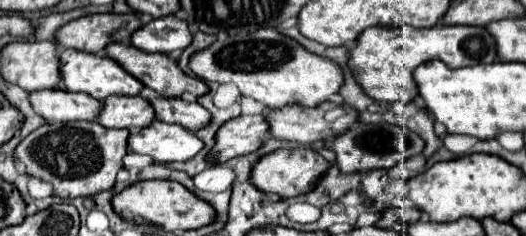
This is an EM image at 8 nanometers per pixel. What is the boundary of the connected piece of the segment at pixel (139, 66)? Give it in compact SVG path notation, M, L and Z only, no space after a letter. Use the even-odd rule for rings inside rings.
M110 43L110 49L106 49L106 57L114 59L124 71L128 71L132 77L136 77L142 85L154 89L158 95L162 97L180 97L182 91L190 91L192 95L200 97L204 93L208 93L208 85L202 79L196 77L188 77L186 73L180 71L180 67L176 65L174 59L170 59L164 53L146 53L140 51L132 45L124 45L124 43Z

